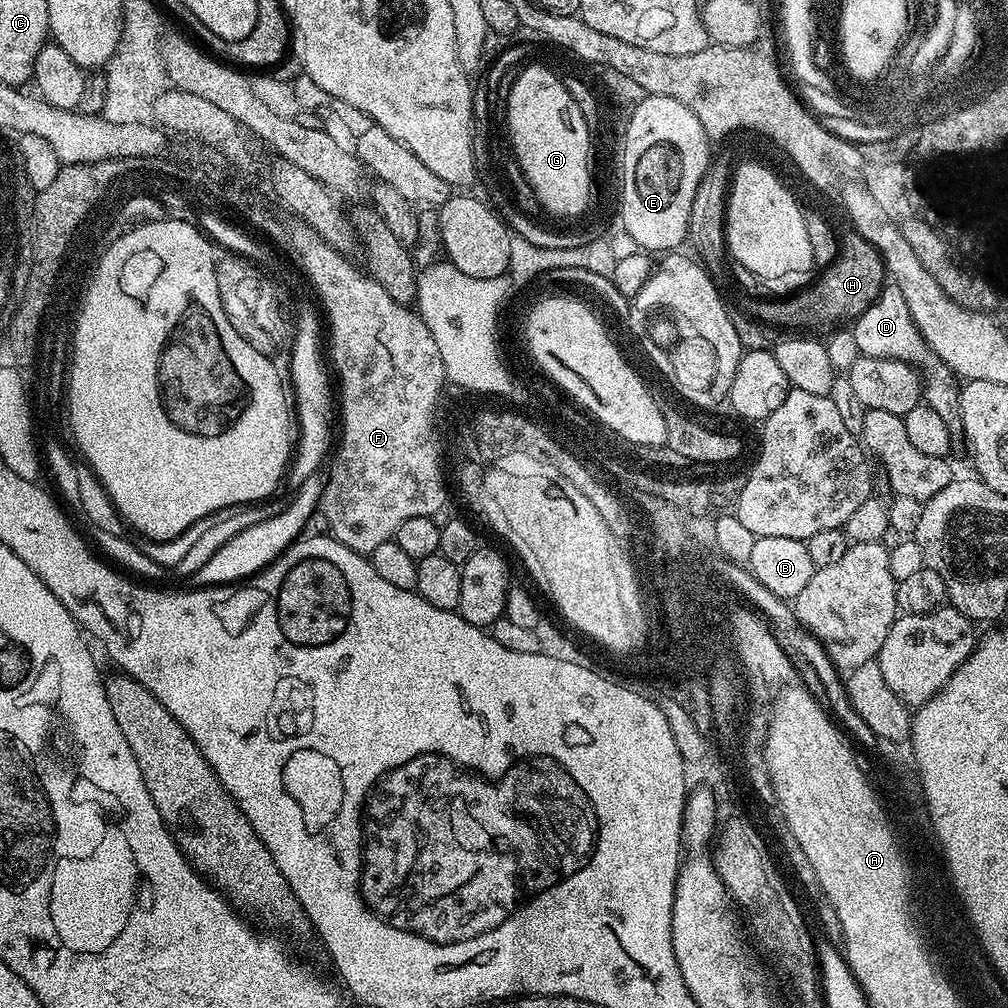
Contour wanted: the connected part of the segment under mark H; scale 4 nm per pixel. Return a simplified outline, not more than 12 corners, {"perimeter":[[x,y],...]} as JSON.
{"perimeter":[[855,230],[811,284],[756,298],[772,330],[828,334],[886,283],[880,252]]}

